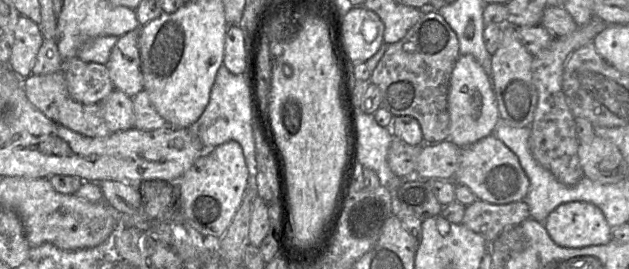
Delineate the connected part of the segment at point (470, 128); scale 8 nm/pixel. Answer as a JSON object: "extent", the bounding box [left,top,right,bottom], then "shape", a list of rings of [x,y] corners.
{"extent":[448,55,500,148],"shape":[[[460,55],[455,63],[449,84],[448,110],[450,114],[448,140],[461,148],[492,135],[500,124],[498,102],[490,78],[472,55]]]}

